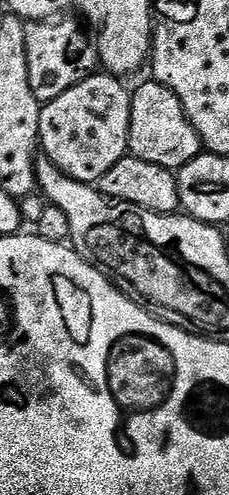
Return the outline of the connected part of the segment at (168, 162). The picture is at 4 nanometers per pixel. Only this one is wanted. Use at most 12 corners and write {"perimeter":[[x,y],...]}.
{"perimeter":[[131,92],[127,151],[172,170],[204,151],[177,94]]}

